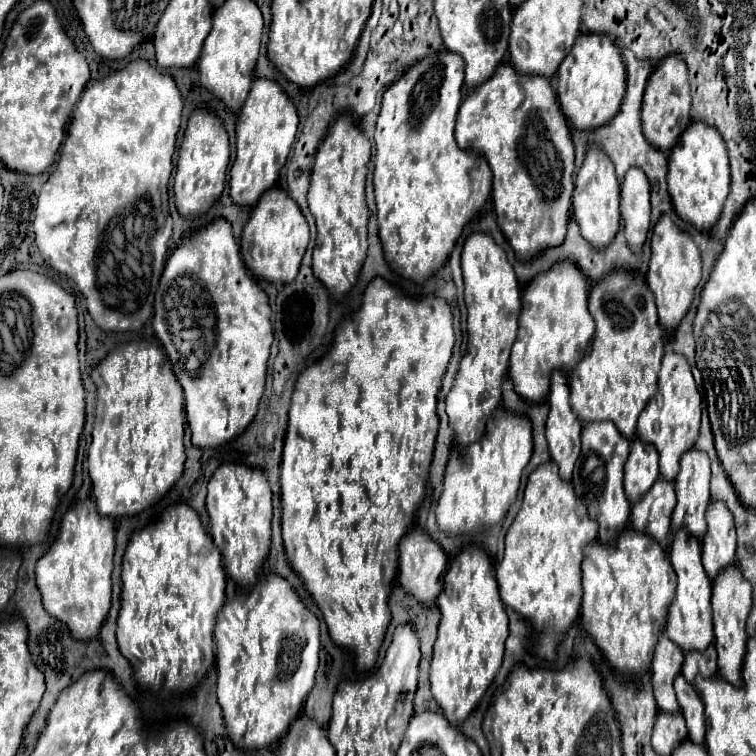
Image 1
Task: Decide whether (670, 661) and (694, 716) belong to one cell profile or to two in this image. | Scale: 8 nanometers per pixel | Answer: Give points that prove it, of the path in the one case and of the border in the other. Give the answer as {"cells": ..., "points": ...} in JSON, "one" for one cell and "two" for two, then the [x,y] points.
{"cells":"two","points":[[680,711],[680,707],[673,687],[673,681],[675,680],[676,676],[679,676],[681,674]]}

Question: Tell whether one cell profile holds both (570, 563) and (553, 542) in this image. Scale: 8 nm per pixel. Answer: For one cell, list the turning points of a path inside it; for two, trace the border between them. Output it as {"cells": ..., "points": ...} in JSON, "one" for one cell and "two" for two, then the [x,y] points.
{"cells":"one","points":[[564,552]]}

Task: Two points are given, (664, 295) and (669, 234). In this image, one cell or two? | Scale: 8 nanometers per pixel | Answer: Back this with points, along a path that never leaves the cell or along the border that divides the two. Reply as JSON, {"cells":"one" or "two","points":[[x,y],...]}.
{"cells":"one","points":[[675,284]]}

